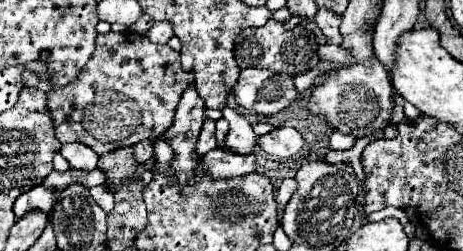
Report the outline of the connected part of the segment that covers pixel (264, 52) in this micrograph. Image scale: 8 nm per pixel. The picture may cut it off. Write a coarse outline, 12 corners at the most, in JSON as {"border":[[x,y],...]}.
{"border":[[268,20],[240,32],[240,68],[298,76],[318,64],[310,30]]}

